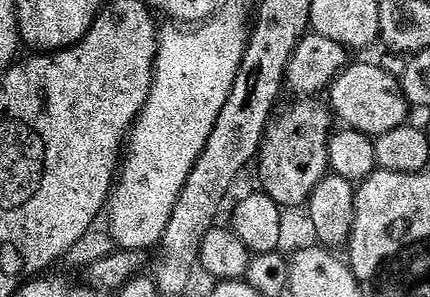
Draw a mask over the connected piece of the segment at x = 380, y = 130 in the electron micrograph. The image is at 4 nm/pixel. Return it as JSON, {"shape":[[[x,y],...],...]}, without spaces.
{"shape":[[[376,62],[370,64],[349,63],[348,67],[332,81],[331,111],[341,125],[347,126],[373,138],[394,130],[409,119],[410,105],[404,97],[404,90],[399,79],[392,77]]]}

